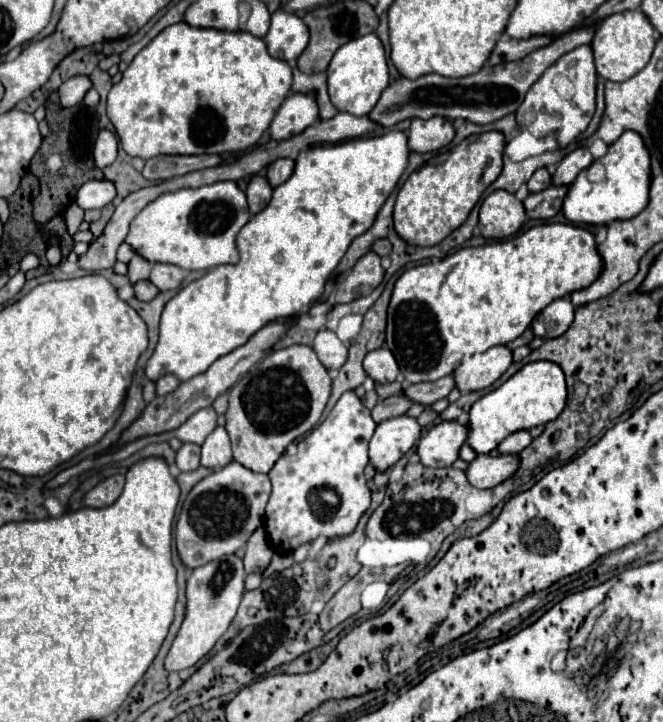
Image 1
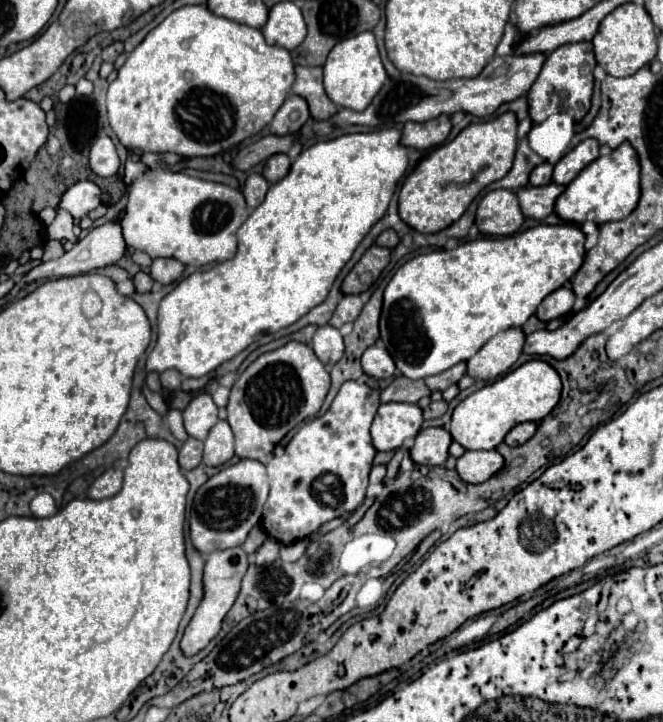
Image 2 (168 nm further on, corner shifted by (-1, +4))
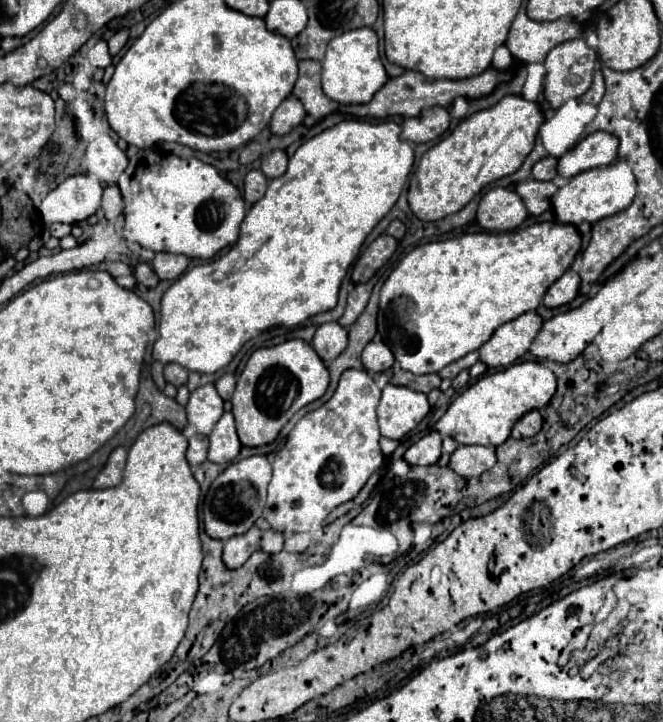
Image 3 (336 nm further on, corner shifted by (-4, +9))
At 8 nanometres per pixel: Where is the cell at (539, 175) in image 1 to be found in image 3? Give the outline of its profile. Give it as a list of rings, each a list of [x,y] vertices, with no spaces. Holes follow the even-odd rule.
[[[543,157],[533,165],[533,177],[541,181],[551,181],[557,175],[557,159],[555,157]]]

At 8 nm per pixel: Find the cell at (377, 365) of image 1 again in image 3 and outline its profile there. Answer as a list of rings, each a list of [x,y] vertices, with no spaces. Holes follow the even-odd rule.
[[[371,341],[363,349],[363,365],[371,373],[387,371],[387,369],[391,369],[393,363],[395,363],[395,357],[393,357],[391,349],[385,343],[381,343],[381,341]]]

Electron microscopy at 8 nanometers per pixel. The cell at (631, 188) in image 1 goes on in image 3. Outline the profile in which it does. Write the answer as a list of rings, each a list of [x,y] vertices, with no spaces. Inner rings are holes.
[[[617,157],[613,163],[609,163],[605,167],[587,169],[587,171],[581,171],[579,175],[571,177],[569,183],[553,195],[551,206],[558,222],[571,223],[571,225],[579,225],[583,221],[595,223],[603,217],[609,217],[609,215],[615,215],[615,213],[627,209],[633,203],[635,193],[637,193],[635,175],[633,175],[631,167],[627,165],[627,161]]]

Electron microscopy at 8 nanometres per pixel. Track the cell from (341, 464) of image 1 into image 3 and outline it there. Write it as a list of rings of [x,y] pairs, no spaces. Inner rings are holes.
[[[351,369],[341,375],[339,387],[333,393],[333,397],[323,403],[319,409],[309,411],[305,417],[299,419],[295,425],[291,437],[275,453],[273,459],[273,479],[269,483],[269,495],[267,495],[267,505],[263,511],[263,517],[271,523],[275,531],[315,531],[321,527],[325,517],[335,509],[337,505],[353,499],[367,479],[383,465],[385,455],[379,449],[379,427],[377,427],[377,415],[375,409],[381,399],[381,389],[373,381],[373,377],[365,369]]]

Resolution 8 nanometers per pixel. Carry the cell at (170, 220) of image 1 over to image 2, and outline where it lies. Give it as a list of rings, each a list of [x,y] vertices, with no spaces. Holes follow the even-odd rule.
[[[152,166],[130,184],[122,234],[128,246],[146,252],[150,258],[174,258],[188,266],[206,266],[212,262],[230,260],[236,254],[236,232],[248,216],[250,210],[240,190],[234,190],[226,184],[192,178],[182,172],[172,172],[162,166]]]

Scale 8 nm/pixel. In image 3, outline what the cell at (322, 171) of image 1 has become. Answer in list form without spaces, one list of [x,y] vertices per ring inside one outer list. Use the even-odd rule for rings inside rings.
[[[344,119],[305,141],[289,159],[285,175],[271,179],[267,193],[249,209],[233,249],[225,257],[185,271],[165,291],[153,359],[163,365],[179,363],[197,373],[215,373],[227,367],[249,339],[271,327],[295,327],[321,311],[333,309],[347,269],[359,257],[365,237],[399,199],[413,161],[413,147],[401,139],[401,127],[393,120],[374,123]]]

